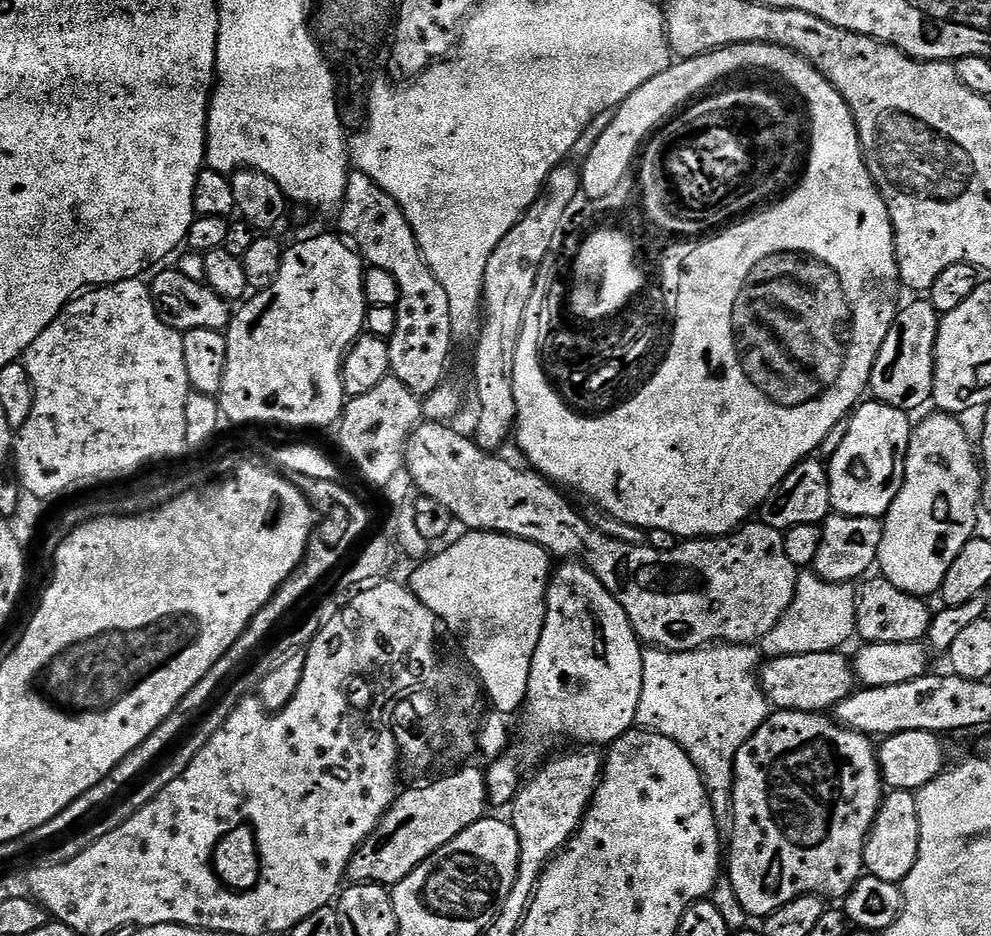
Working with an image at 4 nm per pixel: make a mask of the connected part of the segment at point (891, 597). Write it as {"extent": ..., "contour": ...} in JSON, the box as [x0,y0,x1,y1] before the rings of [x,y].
{"extent":[856,579,933,644],"contour":[[[865,579],[856,588],[856,636],[864,644],[923,641],[932,624],[933,609],[928,609],[921,597],[898,590],[898,586],[886,579],[872,579]]]}

